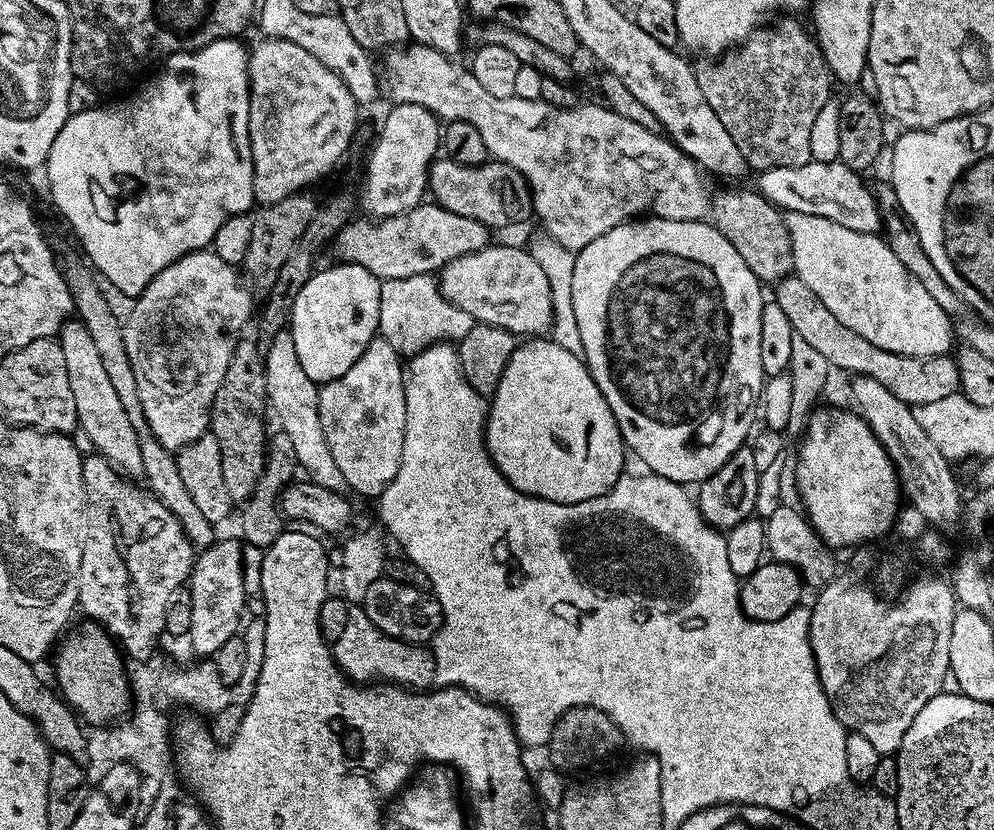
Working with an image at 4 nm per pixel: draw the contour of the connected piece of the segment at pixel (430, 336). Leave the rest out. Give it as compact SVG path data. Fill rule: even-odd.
M411 275L410 278L388 279L380 283L378 334L400 356L412 355L442 341L459 342L475 323L472 314L445 299L431 275Z

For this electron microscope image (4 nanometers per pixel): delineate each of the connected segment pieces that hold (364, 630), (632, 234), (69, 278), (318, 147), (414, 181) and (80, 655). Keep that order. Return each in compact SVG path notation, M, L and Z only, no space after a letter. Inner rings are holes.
M363 610L348 612L344 629L340 636L331 643L330 651L333 663L338 669L357 683L364 684L379 678L410 690L414 690L412 688L422 690L435 683L436 663L431 649L427 645L390 638L378 629L374 622L370 621Z
M636 218L627 224L619 224L614 230L594 238L586 247L575 253L574 276L572 278L572 302L574 304L574 318L578 322L578 334L582 336L582 357L588 365L588 372L594 378L598 390L602 390L602 398L606 398L606 406L610 406L610 414L614 414L614 422L618 426L620 436L624 440L625 449L632 452L645 464L649 473L666 478L675 484L685 486L699 486L719 470L722 462L726 462L737 452L745 447L748 431L752 428L752 414L757 407L758 401L748 394L742 402L740 414L736 412L732 416L732 424L716 422L720 418L720 410L708 408L710 404L716 404L720 400L720 388L724 380L724 372L752 366L754 378L758 374L758 334L762 334L762 310L766 303L766 297L760 293L762 281L742 262L742 257L711 223L704 220L687 220L686 222L674 222L673 220L657 220L655 218Z
M83 259L80 260L63 261L64 280L72 292L72 307L75 315L80 323L86 326L86 330L90 330L90 338L94 338L94 347L98 349L98 354L102 358L102 367L105 368L106 375L110 377L110 383L114 385L114 390L118 393L118 402L122 402L122 410L126 410L126 418L130 420L130 426L139 434L142 466L144 467L143 479L146 481L146 487L152 495L160 499L162 506L166 506L166 510L170 510L170 514L174 514L174 518L178 518L189 542L197 549L207 548L217 540L217 529L206 520L205 515L198 510L193 499L190 498L189 491L179 478L176 456L169 449L163 448L148 431L142 402L138 398L138 382L134 378L130 360L126 358L124 329L121 321L112 317L112 308L108 305L103 290L100 289L101 281L94 275L93 269Z
M260 38L253 48L247 53L247 74L248 74L248 114L246 123L248 123L248 148L250 155L250 163L252 166L252 188L258 188L258 192L252 192L253 201L257 205L273 204L282 198L292 196L295 192L303 192L311 189L312 183L320 179L331 170L332 164L336 164L345 159L348 151L348 145L352 141L354 127L352 123L356 120L356 111L358 105L356 100L342 82L338 78L338 74L334 74L326 66L322 66L322 62L318 62L318 58L314 58L314 54L310 54L307 50L302 50L302 46L294 46L294 42L286 42L285 40L274 40L271 38Z
M416 103L395 104L385 116L378 136L371 143L362 170L362 186L358 188L358 206L365 211L365 215L375 219L384 219L394 214L404 213L408 209L416 208L427 191L427 172L431 167L431 160L437 155L440 143L440 122L432 112Z
M88 622L85 625L85 628L77 632L69 631L59 641L54 652L54 684L63 702L81 721L89 720L88 724L92 726L107 725L115 719L114 714L128 702L130 689L126 664L117 641L95 623Z

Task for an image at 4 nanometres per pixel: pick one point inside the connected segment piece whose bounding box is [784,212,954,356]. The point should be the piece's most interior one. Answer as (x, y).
(858, 277)

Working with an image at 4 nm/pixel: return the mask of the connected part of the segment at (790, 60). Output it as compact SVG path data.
M780 20L773 28L768 27L761 26L757 28L735 48L728 49L719 58L713 59L711 62L704 62L708 64L695 69L698 86L702 88L702 95L706 98L706 102L710 102L710 110L714 110L714 114L718 114L718 119L721 120L722 126L726 126L730 138L734 138L734 146L738 146L738 150L742 150L742 158L747 162L749 169L752 170L793 168L795 164L807 164L809 160L813 159L812 131L816 128L816 119L819 118L820 111L828 104L828 95L832 92L832 84L834 85L833 77L829 73L824 56L820 53L820 46L806 28L804 30L803 26L796 20Z

